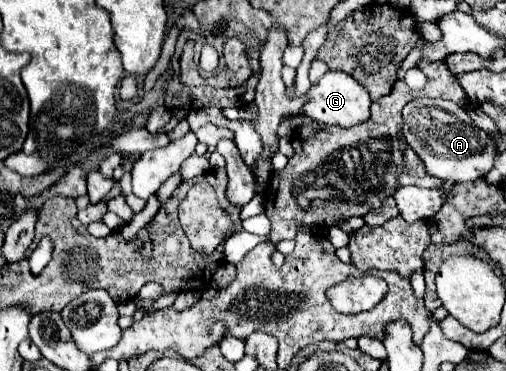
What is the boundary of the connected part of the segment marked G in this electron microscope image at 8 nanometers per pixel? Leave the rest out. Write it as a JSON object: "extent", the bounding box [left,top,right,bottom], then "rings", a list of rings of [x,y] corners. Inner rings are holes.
{"extent":[301,70,371,128],"rings":[[[329,70],[325,76],[321,76],[321,80],[315,86],[311,86],[305,92],[305,96],[307,96],[307,100],[301,108],[301,114],[309,116],[313,120],[319,120],[321,124],[329,124],[329,126],[339,124],[339,126],[349,128],[351,124],[359,124],[361,120],[369,118],[371,98],[369,98],[367,90],[357,80],[347,76],[345,72]]]}

